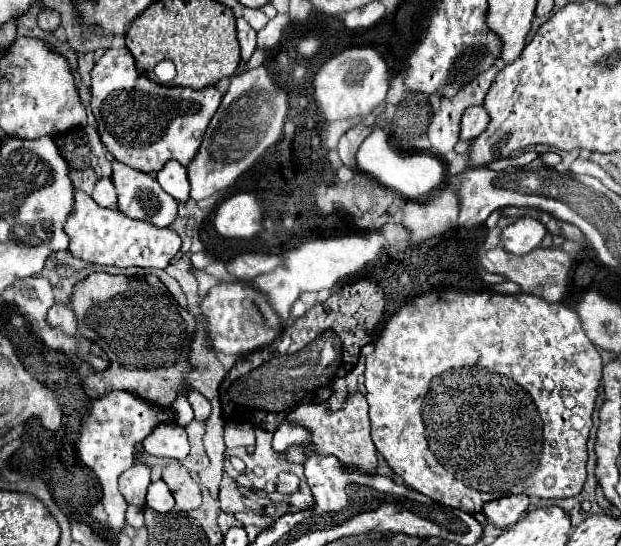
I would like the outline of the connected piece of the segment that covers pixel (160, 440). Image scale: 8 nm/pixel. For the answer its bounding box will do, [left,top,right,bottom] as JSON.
[143,423,190,459]

